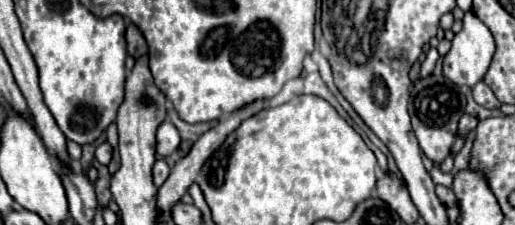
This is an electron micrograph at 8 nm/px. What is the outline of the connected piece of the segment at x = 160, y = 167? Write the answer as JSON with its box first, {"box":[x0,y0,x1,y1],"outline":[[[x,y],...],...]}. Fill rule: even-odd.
{"box":[152,160,170,188],"outline":[[[156,160],[154,168],[152,168],[152,174],[154,174],[154,184],[160,188],[164,184],[164,180],[168,178],[170,168],[168,168],[168,164],[164,160]]]}

